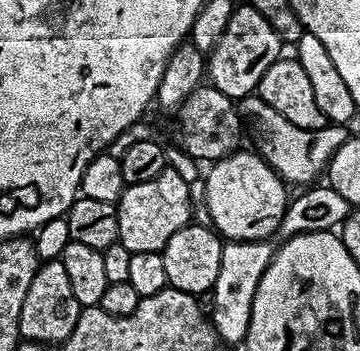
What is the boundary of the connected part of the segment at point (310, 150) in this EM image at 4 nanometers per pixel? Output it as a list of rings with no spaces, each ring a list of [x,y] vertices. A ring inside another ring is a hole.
[[[257,95],[238,98],[237,108],[244,126],[249,130],[249,137],[255,140],[254,148],[259,156],[269,163],[269,167],[273,167],[288,186],[307,187],[316,179],[322,178],[331,157],[343,145],[337,135],[337,125],[328,123],[316,130],[297,127],[297,123],[289,123],[285,115],[280,115],[275,108],[269,107],[269,103],[265,103],[265,99]]]

